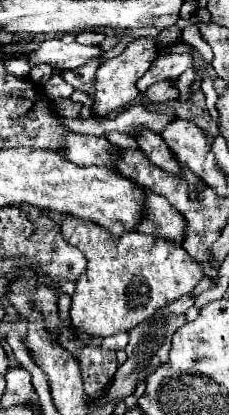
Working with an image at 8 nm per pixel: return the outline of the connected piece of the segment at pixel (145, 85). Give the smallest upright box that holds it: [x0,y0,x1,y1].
[137,53,191,93]

